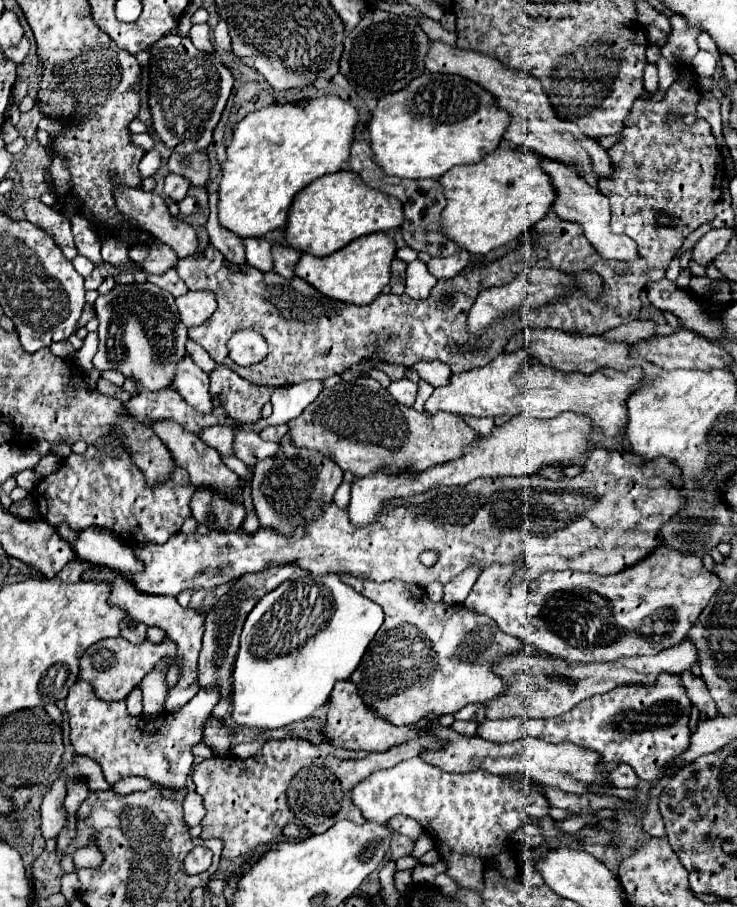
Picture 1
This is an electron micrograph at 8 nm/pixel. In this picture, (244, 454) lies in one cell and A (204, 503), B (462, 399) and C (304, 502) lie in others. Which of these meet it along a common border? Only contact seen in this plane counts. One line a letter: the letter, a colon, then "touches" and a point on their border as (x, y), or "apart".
A: apart
B: apart
C: touches (269, 458)

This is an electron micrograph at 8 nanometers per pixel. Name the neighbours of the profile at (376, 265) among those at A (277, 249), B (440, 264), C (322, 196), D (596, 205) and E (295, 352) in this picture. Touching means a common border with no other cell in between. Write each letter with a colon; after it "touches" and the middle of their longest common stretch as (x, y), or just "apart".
A: touches (294, 265)
B: apart
C: touches (343, 245)
D: apart
E: touches (335, 299)

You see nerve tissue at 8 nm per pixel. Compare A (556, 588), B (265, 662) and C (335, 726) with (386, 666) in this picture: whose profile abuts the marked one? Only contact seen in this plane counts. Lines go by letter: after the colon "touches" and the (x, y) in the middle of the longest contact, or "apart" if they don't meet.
A: touches (498, 626)
B: touches (372, 601)
C: touches (374, 710)

